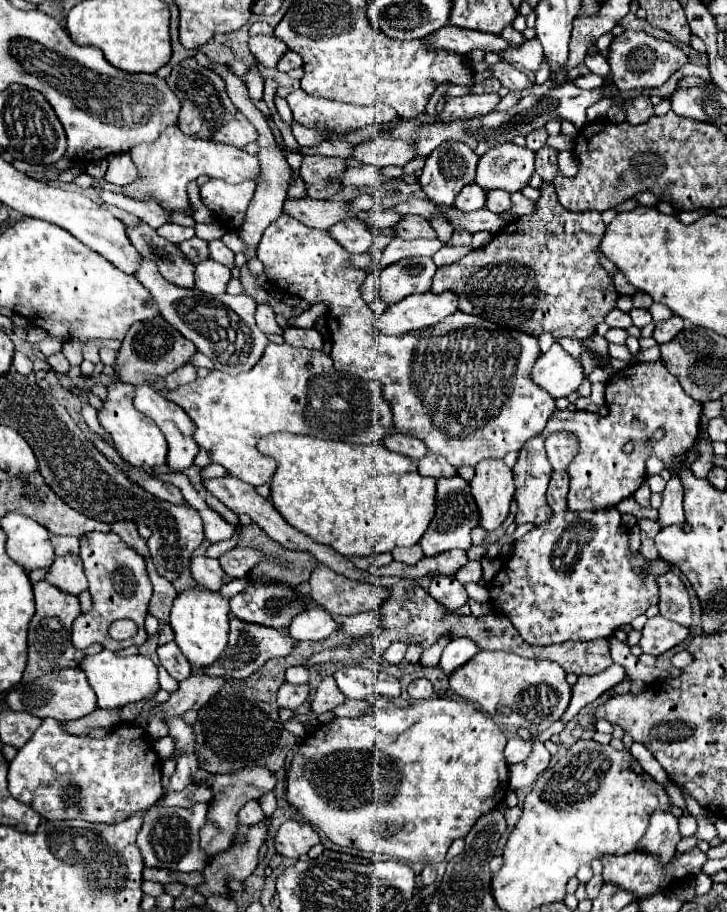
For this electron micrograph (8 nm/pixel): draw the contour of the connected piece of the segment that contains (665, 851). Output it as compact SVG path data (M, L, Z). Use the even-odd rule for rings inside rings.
M657 811L651 817L649 829L639 841L639 849L657 853L661 861L669 861L675 855L675 847L681 841L681 833L677 829L677 817L665 811Z

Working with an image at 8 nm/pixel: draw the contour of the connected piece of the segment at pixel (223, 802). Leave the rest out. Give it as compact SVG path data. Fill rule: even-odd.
M241 769L241 773L231 773L231 775L215 775L213 779L213 793L215 799L209 805L209 821L205 825L205 829L201 829L201 849L205 853L219 853L219 851L227 851L227 847L231 845L233 835L237 833L237 811L241 809L241 803L249 801L249 799L259 799L263 793L271 791L275 787L275 775L269 773L267 769Z

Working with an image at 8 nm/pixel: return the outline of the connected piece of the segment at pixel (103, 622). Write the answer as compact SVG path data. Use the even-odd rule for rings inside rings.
M87 533L81 537L81 559L85 565L85 575L89 581L89 591L93 597L93 607L87 613L81 613L73 623L73 647L85 649L91 643L101 643L105 649L117 651L129 645L143 645L147 641L147 631L143 627L147 607L151 601L151 581L147 577L145 561L139 553L129 549L119 535L115 533ZM119 619L131 619L137 623L139 631L133 639L115 641L109 637L109 625Z

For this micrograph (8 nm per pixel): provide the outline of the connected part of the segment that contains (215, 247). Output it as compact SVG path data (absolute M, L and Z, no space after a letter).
M221 239L209 241L209 257L215 259L215 261L219 261L219 263L223 263L223 265L227 265L229 269L235 267L233 265L233 251Z

